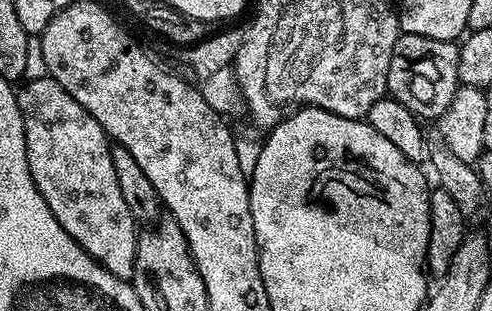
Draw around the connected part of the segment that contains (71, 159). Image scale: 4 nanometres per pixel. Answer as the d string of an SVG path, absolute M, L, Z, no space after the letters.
M48 75L25 80L20 87L16 89L17 105L23 118L27 166L43 202L51 206L59 226L92 260L98 260L120 280L129 280L135 266L139 225L119 190L113 148L103 126Z

